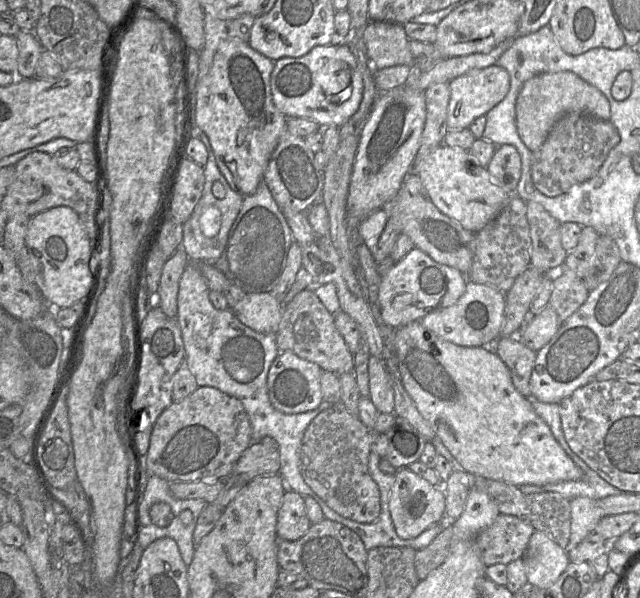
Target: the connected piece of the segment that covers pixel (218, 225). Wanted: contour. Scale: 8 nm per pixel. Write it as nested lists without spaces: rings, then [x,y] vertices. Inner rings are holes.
[[[194,126],[193,136],[200,138],[204,143],[208,152],[208,159],[204,166],[205,183],[202,196],[189,219],[183,224],[181,245],[190,262],[206,262],[214,265],[227,244],[229,232],[242,207],[245,196],[233,189],[220,172],[208,136],[198,126]],[[216,180],[219,180],[225,186],[226,196],[224,198],[217,198],[212,192],[212,185]]]

